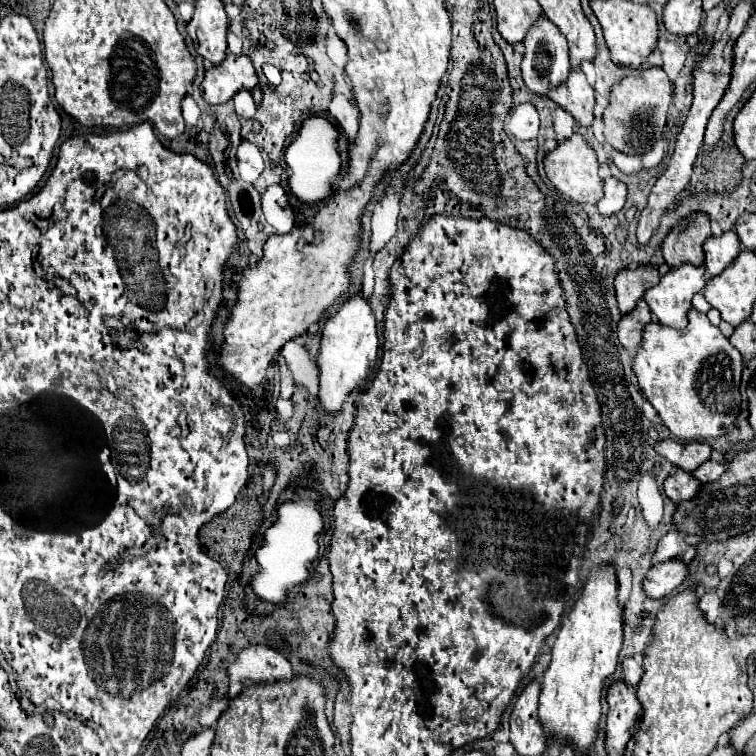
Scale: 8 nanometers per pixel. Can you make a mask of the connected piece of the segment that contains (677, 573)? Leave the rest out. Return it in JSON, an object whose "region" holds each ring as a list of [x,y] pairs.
{"region":[[[671,558],[671,562],[661,562],[659,566],[653,566],[643,582],[643,588],[647,596],[651,598],[663,598],[669,596],[689,574],[689,564],[681,558]]]}

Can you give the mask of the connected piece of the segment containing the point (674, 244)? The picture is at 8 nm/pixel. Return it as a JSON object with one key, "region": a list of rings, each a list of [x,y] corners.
{"region":[[[691,214],[681,226],[675,226],[663,240],[663,258],[671,268],[683,264],[703,266],[703,244],[711,236],[707,214]]]}

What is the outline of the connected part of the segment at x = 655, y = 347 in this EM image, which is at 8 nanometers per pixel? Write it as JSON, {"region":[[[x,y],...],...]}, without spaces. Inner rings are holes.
{"region":[[[695,308],[689,310],[689,324],[683,330],[675,330],[669,326],[661,326],[651,322],[643,330],[643,346],[633,360],[633,370],[637,376],[639,386],[643,388],[645,398],[653,404],[659,412],[663,424],[675,434],[677,438],[719,438],[735,426],[737,416],[741,414],[741,372],[743,372],[743,358],[741,354],[729,344],[729,340],[721,334],[717,326],[709,322],[709,318]]]}

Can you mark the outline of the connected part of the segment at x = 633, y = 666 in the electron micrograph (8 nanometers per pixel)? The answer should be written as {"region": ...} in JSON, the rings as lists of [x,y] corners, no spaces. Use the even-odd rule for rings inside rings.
{"region":[[[625,658],[621,666],[623,666],[623,678],[625,678],[625,682],[635,688],[639,684],[641,676],[643,676],[643,666],[637,664],[633,658]]]}

